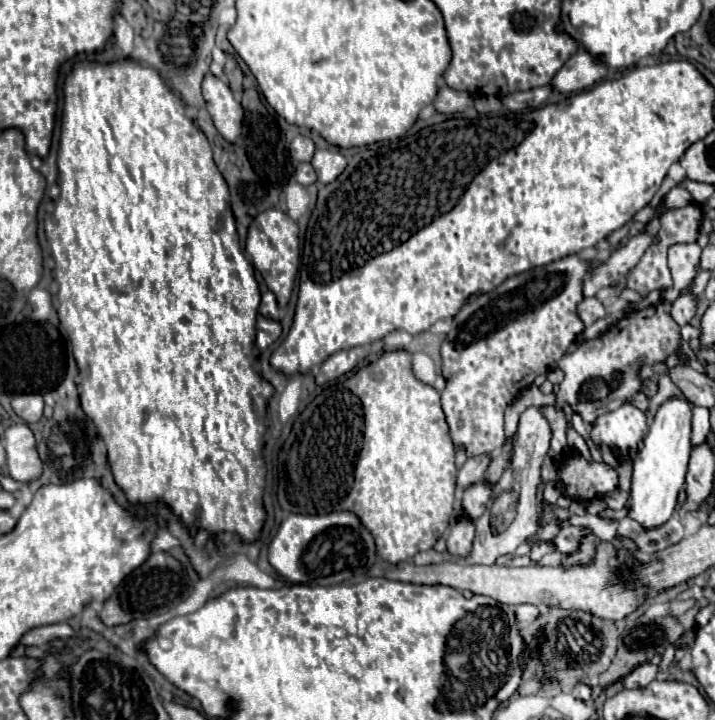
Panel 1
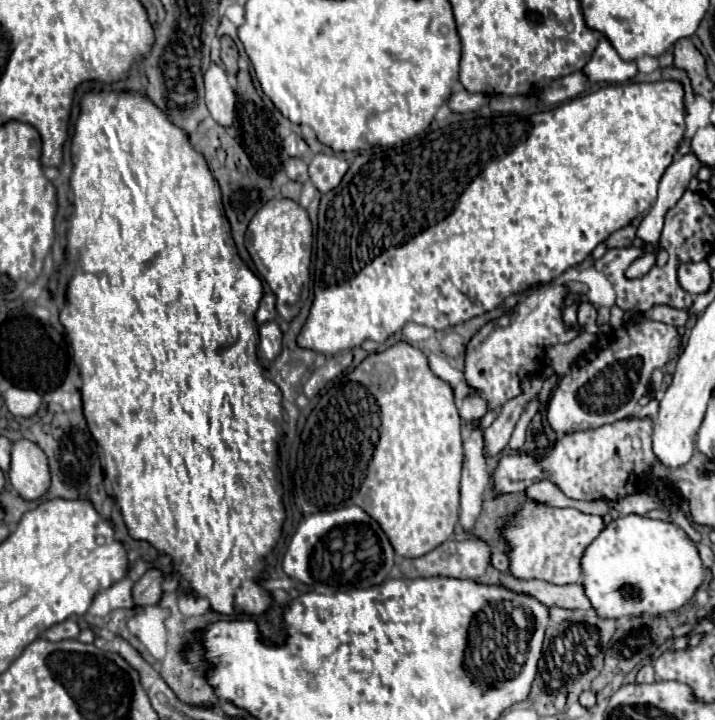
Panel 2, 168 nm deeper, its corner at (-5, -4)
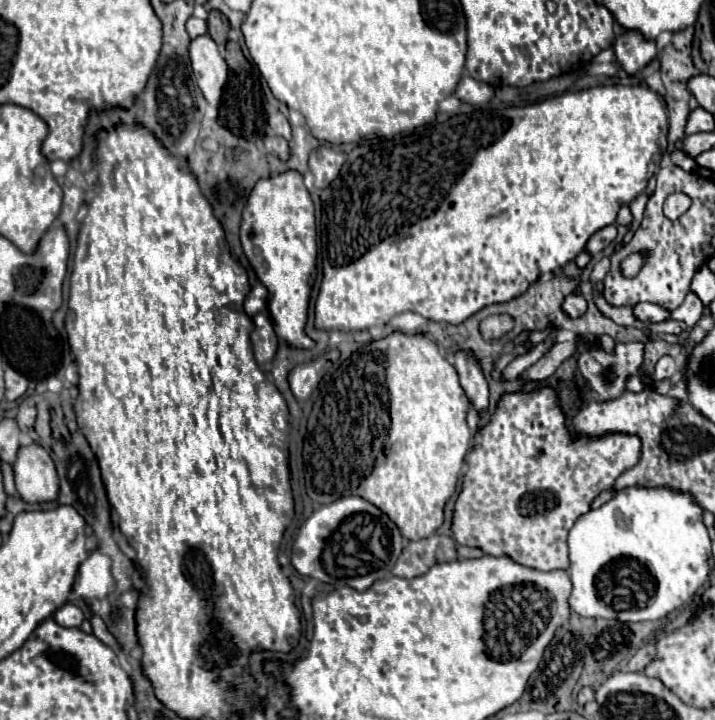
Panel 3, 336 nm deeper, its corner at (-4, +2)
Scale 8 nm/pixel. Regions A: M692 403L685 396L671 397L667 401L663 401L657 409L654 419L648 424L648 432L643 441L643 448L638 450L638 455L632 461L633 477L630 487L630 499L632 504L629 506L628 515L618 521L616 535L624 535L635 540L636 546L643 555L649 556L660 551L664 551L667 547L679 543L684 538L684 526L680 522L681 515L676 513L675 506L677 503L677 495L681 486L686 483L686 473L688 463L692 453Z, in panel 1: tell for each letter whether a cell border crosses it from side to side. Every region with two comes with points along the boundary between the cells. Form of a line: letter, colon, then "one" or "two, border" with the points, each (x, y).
A: two, border (675, 513), (661, 525), (655, 526), (652, 529), (646, 529), (628, 514)

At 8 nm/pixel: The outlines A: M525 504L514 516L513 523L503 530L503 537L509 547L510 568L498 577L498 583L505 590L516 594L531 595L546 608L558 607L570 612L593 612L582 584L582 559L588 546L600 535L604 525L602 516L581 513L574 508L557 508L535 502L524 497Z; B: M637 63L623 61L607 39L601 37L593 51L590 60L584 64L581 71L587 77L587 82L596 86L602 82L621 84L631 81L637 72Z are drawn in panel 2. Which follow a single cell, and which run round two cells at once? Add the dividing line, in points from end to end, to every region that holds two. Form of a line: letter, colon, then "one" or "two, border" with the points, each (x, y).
A: two, border (508, 571), (519, 578), (540, 578), (556, 584), (581, 581)
B: one

